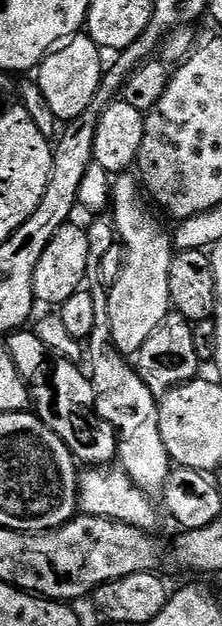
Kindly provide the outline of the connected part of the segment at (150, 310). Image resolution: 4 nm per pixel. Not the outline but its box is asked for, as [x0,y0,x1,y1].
[109,174,175,354]

